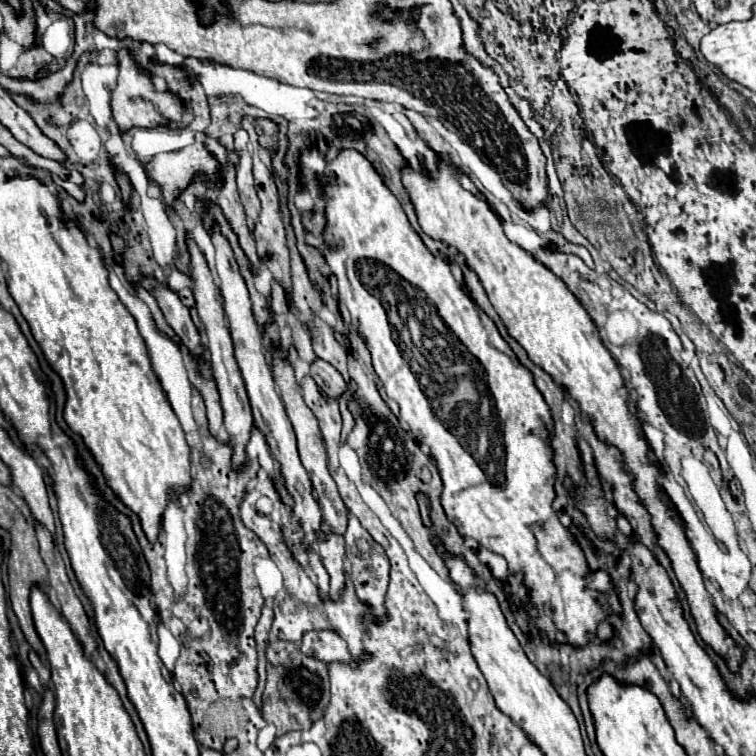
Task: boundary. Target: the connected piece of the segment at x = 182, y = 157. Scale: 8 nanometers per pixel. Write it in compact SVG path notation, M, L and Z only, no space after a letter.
M193 143L177 153L161 153L161 155L155 155L147 165L145 165L145 173L149 175L151 181L155 181L161 191L163 191L163 203L165 205L173 205L181 193L193 183L193 179L197 175L201 175L203 179L207 181L213 181L213 183L221 183L223 181L223 173L219 169L219 163L217 163L217 157L205 147L205 143Z

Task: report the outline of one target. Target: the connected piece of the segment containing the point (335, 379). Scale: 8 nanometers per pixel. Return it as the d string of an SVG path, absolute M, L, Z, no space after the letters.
M317 359L311 367L311 377L315 379L315 383L331 397L331 399L339 399L345 391L347 391L347 383L343 379L343 375L331 367L329 363Z

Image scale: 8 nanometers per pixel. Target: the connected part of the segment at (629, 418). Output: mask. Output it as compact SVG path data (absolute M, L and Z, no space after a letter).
M447 159L439 161L437 179L407 167L403 169L403 183L415 205L421 229L431 239L455 247L465 257L467 265L479 275L487 297L505 323L509 335L527 351L537 367L547 371L555 383L567 389L567 393L579 403L581 413L589 417L595 435L621 451L623 467L633 477L633 491L651 515L657 543L671 559L671 567L687 595L701 639L725 659L729 671L737 673L743 663L743 651L719 623L719 609L713 595L707 591L705 575L699 571L695 551L683 531L679 513L659 483L659 467L655 467L651 455L647 455L647 439L643 439L643 431L639 431L639 419L643 419L643 415L637 409L637 401L631 395L619 363L599 339L593 319L551 269L507 239L499 217L485 201L479 201L473 193L461 187L453 175L453 165Z

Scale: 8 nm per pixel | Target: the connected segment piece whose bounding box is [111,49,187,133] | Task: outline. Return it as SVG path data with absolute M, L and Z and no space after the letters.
M129 49L119 51L119 77L115 89L111 91L111 111L113 111L113 121L117 123L121 133L127 133L131 127L143 127L143 129L159 127L159 125L167 125L169 129L187 127L181 121L185 113L183 99L169 89L157 91L149 71L135 63L135 57L131 55Z

